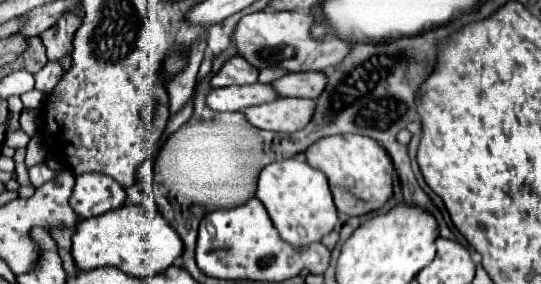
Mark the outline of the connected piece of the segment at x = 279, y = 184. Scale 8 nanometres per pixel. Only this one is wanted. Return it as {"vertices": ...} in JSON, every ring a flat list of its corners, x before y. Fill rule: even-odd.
{"vertices":[[287,158,265,166,259,174,255,196,263,202,279,236,297,250,319,242,339,222,325,174,321,170,311,168,303,158]]}

